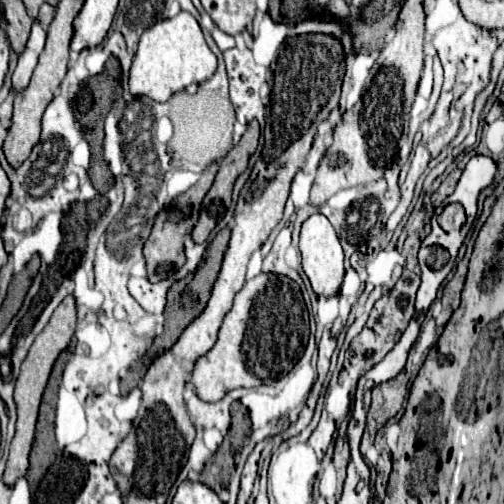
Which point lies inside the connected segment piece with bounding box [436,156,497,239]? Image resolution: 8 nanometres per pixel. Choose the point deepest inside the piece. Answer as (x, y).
(480, 170)

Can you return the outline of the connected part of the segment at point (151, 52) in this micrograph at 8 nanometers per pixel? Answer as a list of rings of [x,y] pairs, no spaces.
[[[179,12],[175,18],[161,20],[147,28],[139,38],[139,48],[133,58],[129,90],[133,96],[149,96],[151,100],[165,102],[175,92],[185,90],[189,84],[209,80],[217,70],[217,58],[205,42],[201,26],[189,12]]]

